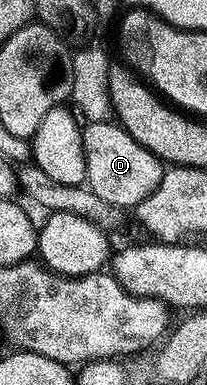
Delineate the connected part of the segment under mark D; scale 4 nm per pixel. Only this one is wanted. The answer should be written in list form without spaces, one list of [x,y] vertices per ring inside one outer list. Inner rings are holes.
[[[110,120],[88,122],[82,128],[81,149],[84,151],[86,186],[97,197],[118,209],[134,209],[160,185],[167,170],[166,164],[139,145],[120,124]]]

